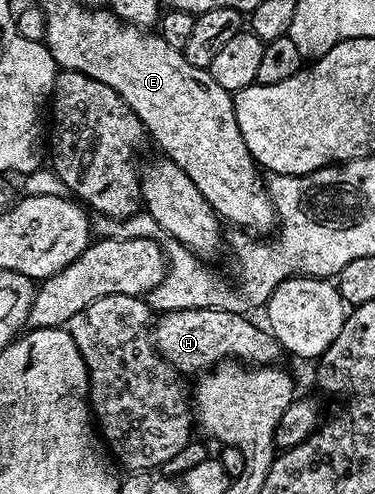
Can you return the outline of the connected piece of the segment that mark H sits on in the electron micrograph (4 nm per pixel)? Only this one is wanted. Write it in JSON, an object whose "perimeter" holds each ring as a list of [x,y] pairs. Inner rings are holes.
{"perimeter":[[[178,309],[162,314],[153,325],[153,344],[159,353],[172,367],[179,370],[180,374],[202,374],[210,371],[216,365],[230,359],[235,363],[242,363],[248,367],[271,367],[281,356],[279,340],[273,336],[262,324],[254,325],[250,316],[225,311],[224,309]]]}

